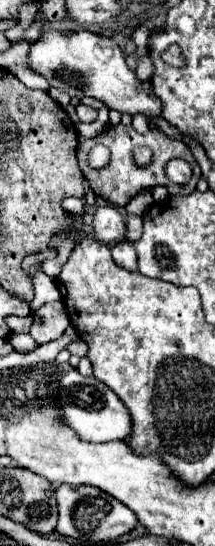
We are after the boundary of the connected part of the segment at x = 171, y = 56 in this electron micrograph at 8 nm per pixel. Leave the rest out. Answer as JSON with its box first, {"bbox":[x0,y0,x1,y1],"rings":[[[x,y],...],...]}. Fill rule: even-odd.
{"bbox":[160,46,186,66],"rings":[[[172,46],[170,48],[172,52],[164,52],[164,56],[160,56],[168,66],[186,66],[186,60],[182,58],[180,54],[180,48],[178,46]]]}

